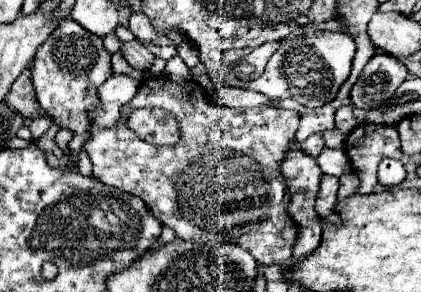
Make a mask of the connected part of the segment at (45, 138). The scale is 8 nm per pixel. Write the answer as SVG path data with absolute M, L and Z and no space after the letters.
M57 123L52 124L48 131L36 142L41 150L52 152L58 158L63 156L62 150L55 142L55 136L60 129L61 127Z

